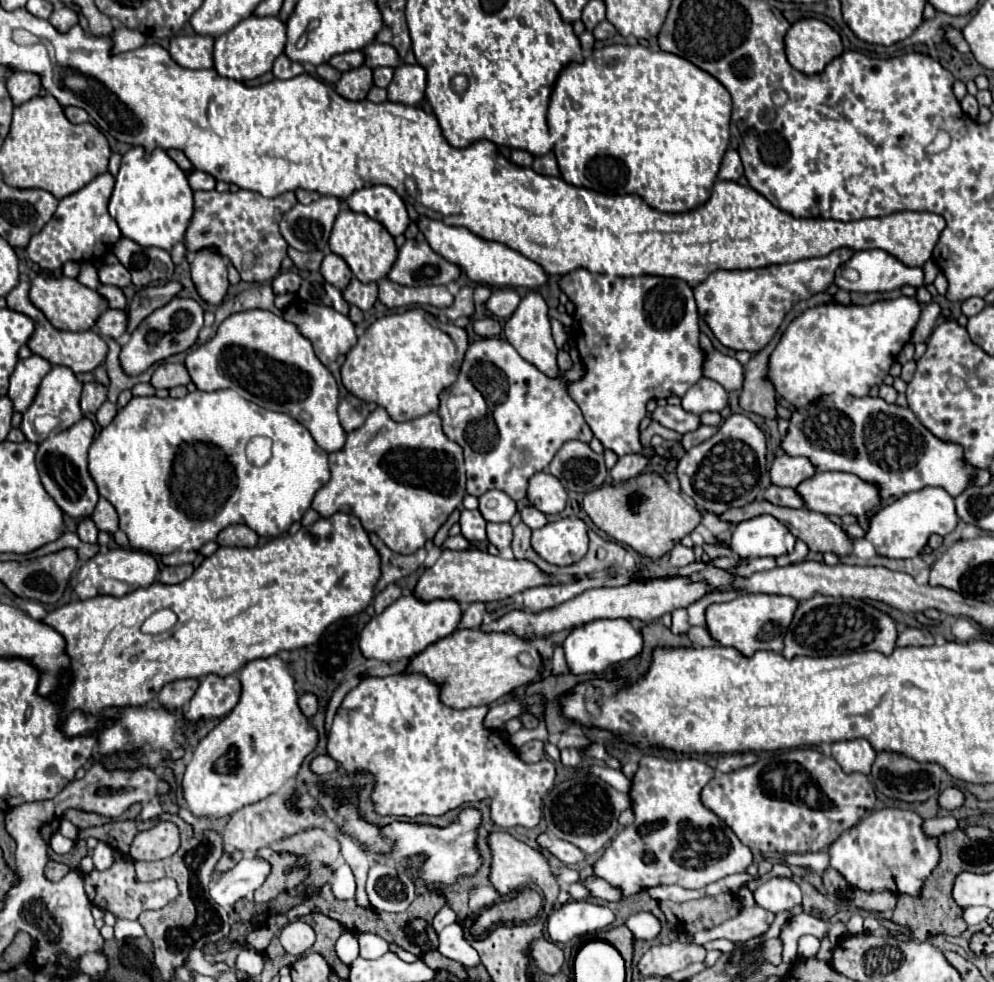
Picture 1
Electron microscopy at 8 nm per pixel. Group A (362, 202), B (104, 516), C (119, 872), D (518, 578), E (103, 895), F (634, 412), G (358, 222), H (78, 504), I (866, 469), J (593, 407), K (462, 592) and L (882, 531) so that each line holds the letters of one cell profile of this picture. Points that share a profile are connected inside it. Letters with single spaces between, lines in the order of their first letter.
A
B
C E
D K
F J
G
H
I
L

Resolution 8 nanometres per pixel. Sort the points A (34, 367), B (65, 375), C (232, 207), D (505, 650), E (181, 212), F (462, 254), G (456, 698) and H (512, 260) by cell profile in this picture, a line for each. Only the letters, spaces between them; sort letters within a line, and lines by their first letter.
A
B
C
D G
E
F H

